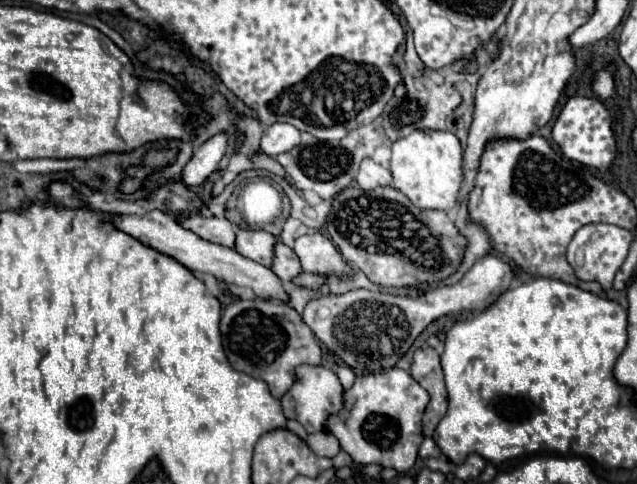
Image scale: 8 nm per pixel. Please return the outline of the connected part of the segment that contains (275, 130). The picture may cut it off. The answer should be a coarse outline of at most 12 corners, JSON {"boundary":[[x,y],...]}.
{"boundary":[[285,122],[265,128],[261,150],[275,158],[301,142]]}

